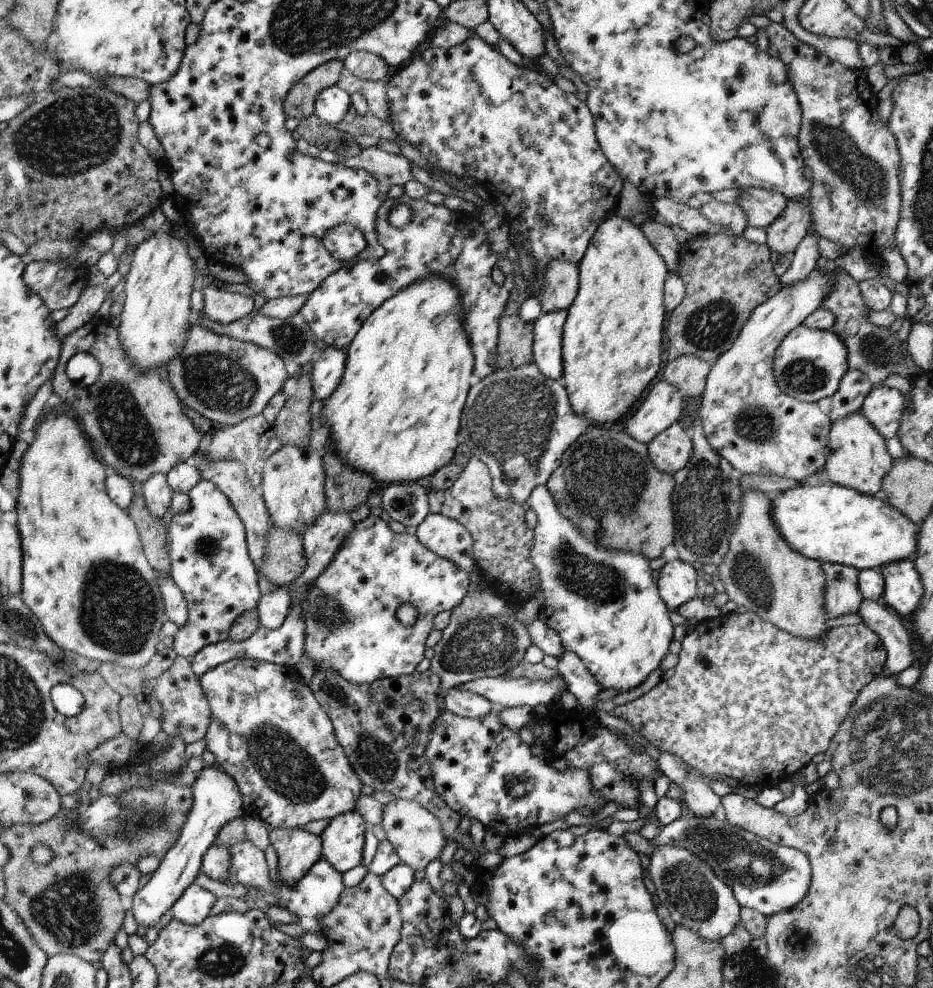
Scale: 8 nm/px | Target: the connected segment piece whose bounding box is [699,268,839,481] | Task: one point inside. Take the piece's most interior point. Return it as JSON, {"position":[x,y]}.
{"position":[760,430]}

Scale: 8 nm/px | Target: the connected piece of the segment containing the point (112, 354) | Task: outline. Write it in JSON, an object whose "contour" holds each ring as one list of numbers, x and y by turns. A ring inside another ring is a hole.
{"contour":[[94,318,84,323,81,328,63,340,61,349,59,367,55,369,55,376,52,380,54,399,61,401,73,411,83,431,88,432,92,446,102,454,110,473,120,474,126,479,134,478,143,484,156,472,168,475,176,464,188,461,188,458,198,450,202,436,200,432,196,432,196,428,192,426,192,422,186,418,182,410,178,394,171,384,168,364,159,368,150,368,148,372,140,370,136,366,136,360,132,360,127,349,124,348,123,341,120,340,120,328,114,328,109,319],[82,352,92,354,100,364,99,381,89,388,80,388,66,375,66,366,70,358]]}

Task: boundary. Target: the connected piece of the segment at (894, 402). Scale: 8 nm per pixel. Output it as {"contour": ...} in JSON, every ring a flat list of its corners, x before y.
{"contour":[[879,385,872,388,861,410,883,437,892,438,898,435,905,406,905,396,902,392]]}

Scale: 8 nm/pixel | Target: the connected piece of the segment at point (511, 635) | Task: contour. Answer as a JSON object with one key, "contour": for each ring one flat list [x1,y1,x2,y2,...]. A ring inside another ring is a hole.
{"contour":[[471,594,464,596,463,603,455,607,450,614,450,623,442,631,438,645,434,647,434,657,431,659,431,670,442,678,442,690,448,692,454,686,485,677,500,677,507,675,512,668,518,667,524,660,525,653,530,648,530,636,524,624,516,622,508,612,506,604,492,594]]}

